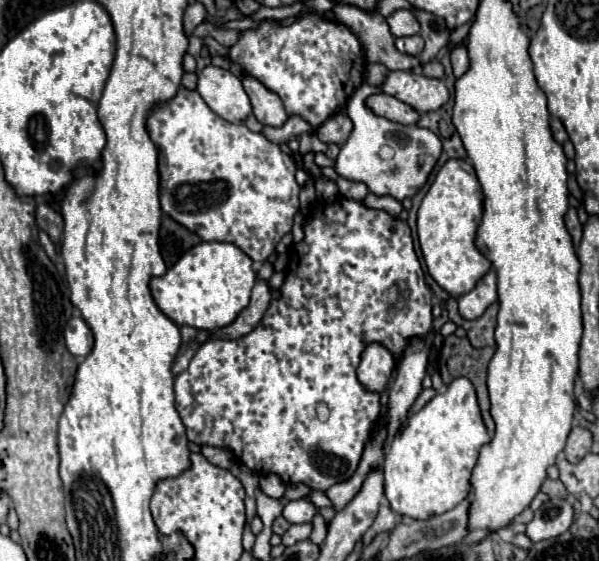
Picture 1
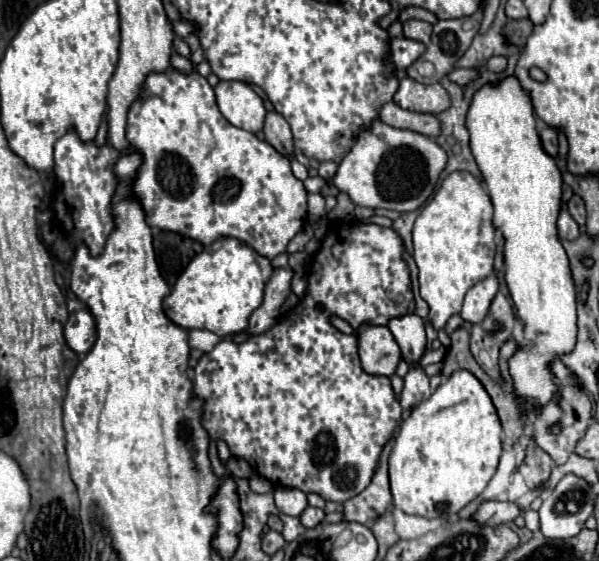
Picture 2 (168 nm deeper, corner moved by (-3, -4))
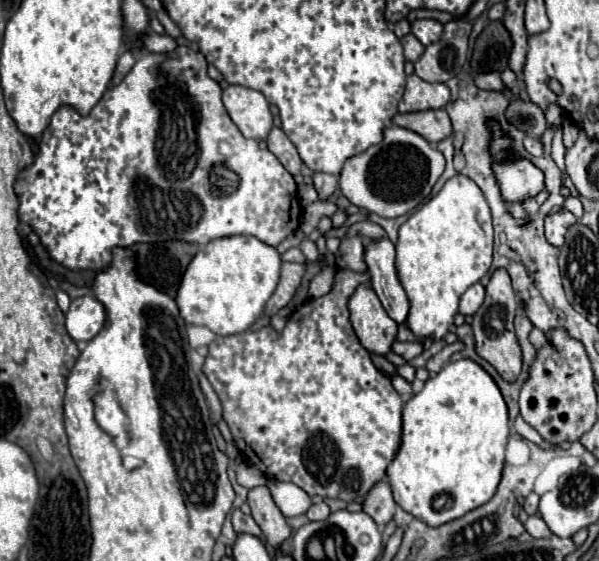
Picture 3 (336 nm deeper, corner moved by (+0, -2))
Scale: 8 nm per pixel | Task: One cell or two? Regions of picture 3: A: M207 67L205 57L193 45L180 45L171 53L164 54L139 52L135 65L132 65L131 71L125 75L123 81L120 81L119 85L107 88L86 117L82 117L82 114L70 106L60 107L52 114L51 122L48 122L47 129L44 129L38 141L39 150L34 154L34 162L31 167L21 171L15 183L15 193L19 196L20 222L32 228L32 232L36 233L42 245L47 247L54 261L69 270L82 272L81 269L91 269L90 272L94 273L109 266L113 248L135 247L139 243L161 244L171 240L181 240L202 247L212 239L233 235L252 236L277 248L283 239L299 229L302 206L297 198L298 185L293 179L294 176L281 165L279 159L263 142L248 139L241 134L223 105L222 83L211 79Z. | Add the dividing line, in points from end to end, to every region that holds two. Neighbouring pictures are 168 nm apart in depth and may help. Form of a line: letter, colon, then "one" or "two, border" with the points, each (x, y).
A: one

